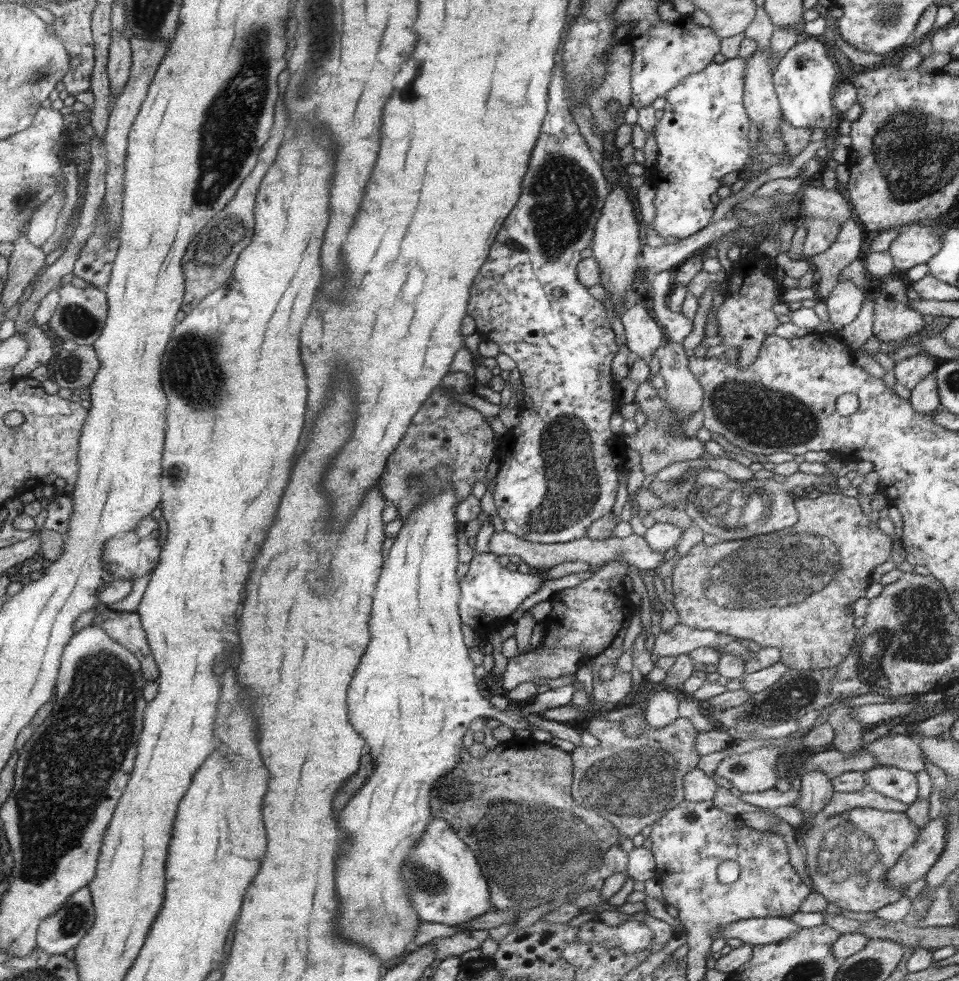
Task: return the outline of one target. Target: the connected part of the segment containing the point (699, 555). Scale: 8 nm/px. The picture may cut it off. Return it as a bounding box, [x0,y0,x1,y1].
[672,491,894,669]

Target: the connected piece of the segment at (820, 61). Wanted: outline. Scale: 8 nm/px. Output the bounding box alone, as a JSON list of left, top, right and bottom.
[772,37,840,133]

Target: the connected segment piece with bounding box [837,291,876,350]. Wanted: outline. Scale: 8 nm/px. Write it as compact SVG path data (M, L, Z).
M871 291L864 300L858 316L848 326L837 331L840 338L852 350L861 349L872 334L872 324L875 319L874 305L876 305L876 302L874 302L873 292Z

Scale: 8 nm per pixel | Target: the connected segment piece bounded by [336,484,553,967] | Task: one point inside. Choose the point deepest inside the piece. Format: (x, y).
(413, 696)

